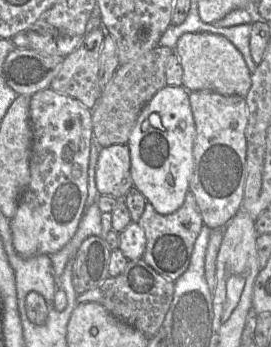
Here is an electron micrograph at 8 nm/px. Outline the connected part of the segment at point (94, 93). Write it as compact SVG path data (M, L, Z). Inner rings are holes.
M104 25L86 33L77 48L63 58L49 88L78 100L83 106L92 110L100 98L99 57L106 34L108 33Z

